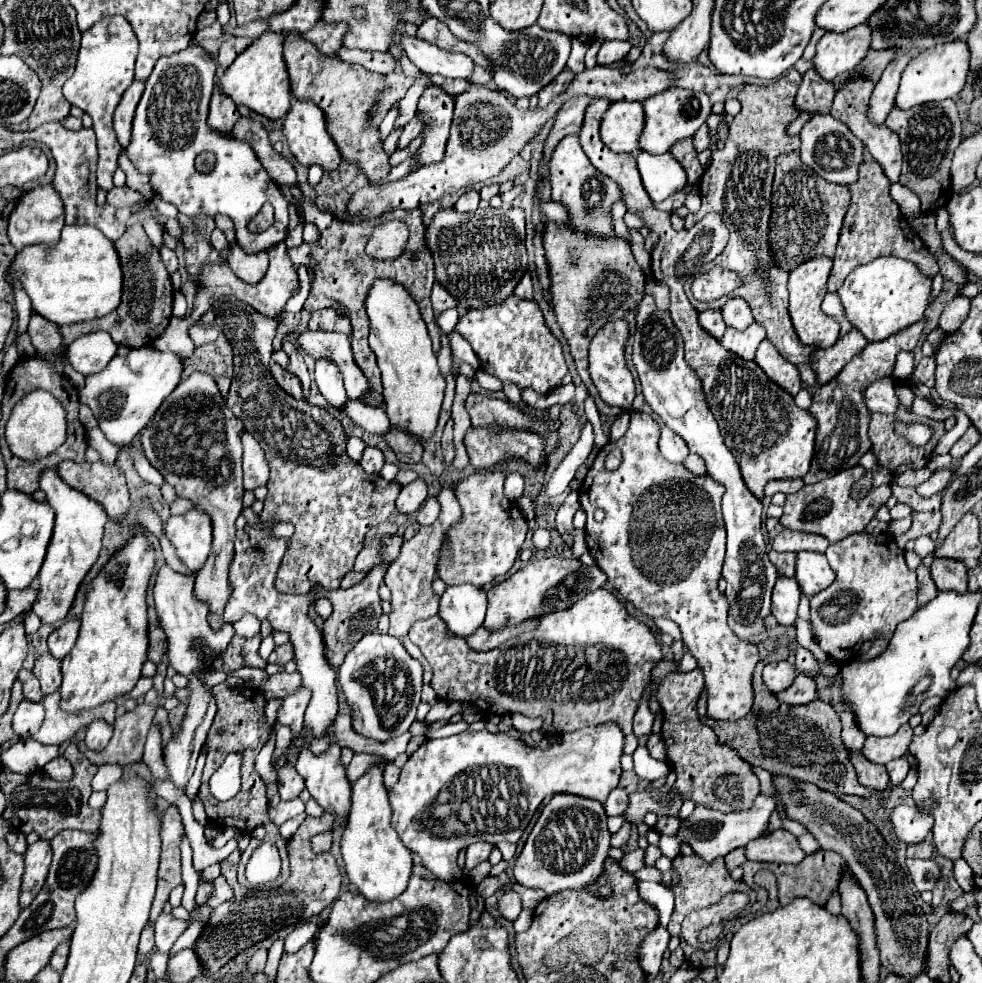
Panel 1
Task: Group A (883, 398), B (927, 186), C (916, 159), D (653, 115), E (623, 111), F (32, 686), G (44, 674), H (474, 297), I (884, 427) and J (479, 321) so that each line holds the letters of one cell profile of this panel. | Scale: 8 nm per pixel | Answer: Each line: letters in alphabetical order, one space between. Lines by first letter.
A
B C
D
E
F
G
H
I
J

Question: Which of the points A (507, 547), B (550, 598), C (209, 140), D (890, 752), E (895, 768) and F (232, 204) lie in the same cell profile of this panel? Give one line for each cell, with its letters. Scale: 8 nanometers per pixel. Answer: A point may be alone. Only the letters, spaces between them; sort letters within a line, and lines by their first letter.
A
B
C F
D
E

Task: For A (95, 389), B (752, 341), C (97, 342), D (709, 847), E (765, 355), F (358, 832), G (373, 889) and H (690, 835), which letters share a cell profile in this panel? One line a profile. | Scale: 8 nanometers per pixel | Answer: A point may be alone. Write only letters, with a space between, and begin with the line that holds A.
A
B
C
D H
E
F G

